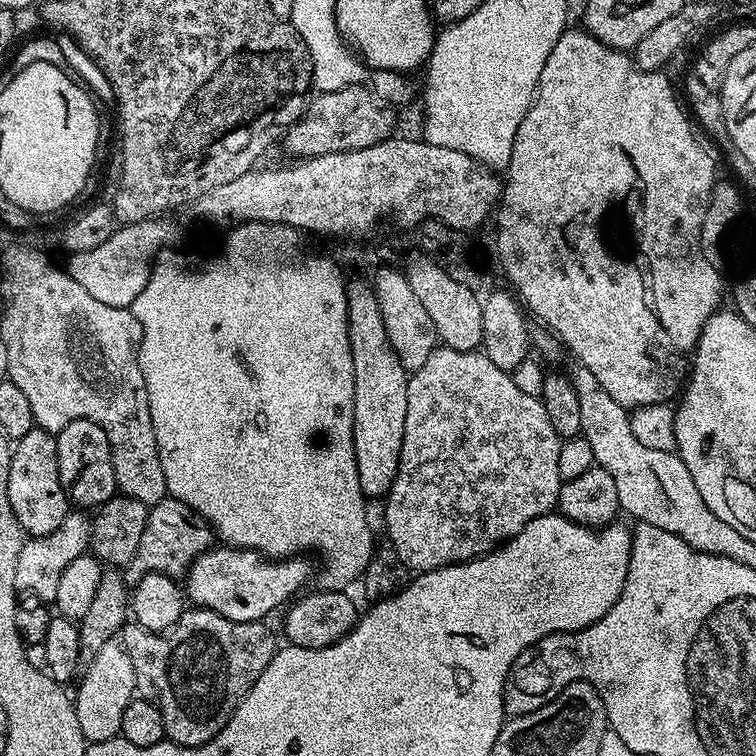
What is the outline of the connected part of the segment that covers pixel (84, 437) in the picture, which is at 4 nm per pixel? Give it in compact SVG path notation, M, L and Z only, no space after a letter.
M75 420L70 422L70 426L55 433L55 438L58 478L62 482L62 490L77 509L95 510L111 496L117 495L112 451L106 438L106 430L102 430L102 426L89 420Z

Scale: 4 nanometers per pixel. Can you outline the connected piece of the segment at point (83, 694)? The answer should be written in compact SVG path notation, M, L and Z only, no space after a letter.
M119 639L106 642L98 653L98 658L83 669L79 677L80 689L74 692L74 703L78 714L78 726L82 730L85 741L113 740L120 735L122 713L126 706L137 695L134 666L130 662L130 654Z

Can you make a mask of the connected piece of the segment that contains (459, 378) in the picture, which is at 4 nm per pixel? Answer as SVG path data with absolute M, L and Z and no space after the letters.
M443 346L433 347L432 352L418 366L416 372L408 377L408 389L406 390L406 430L402 434L402 454L398 462L398 474L392 483L392 489L388 491L384 508L384 524L388 527L388 540L396 551L396 556L408 568L413 568L413 573L429 572L445 568L451 564L462 564L466 560L474 560L489 552L496 551L501 544L526 527L534 518L549 515L556 508L556 499L560 493L562 483L558 474L558 450L562 438L550 426L550 414L546 414L546 406L539 396L522 394L518 386L514 386L509 373L498 370L490 358L486 358L483 351L459 352L453 348Z

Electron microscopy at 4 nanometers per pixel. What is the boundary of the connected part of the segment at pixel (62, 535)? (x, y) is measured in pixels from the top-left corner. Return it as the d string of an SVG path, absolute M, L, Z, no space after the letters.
M72 510L62 522L62 526L58 526L58 530L45 536L25 539L18 554L18 570L14 570L14 586L17 593L41 602L55 601L62 573L66 571L66 566L70 566L70 562L74 562L74 558L89 551L91 534L89 517L83 511Z

